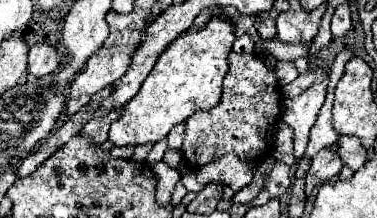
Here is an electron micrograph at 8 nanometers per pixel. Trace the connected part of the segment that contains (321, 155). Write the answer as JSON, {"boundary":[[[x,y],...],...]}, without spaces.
{"boundary":[[[321,149],[313,157],[311,167],[307,171],[307,177],[305,177],[305,183],[307,183],[305,185],[305,193],[307,193],[307,197],[311,195],[311,191],[317,185],[327,183],[331,177],[335,177],[341,171],[341,167],[343,167],[343,163],[341,163],[341,159],[335,153],[331,153],[329,149]]]}

